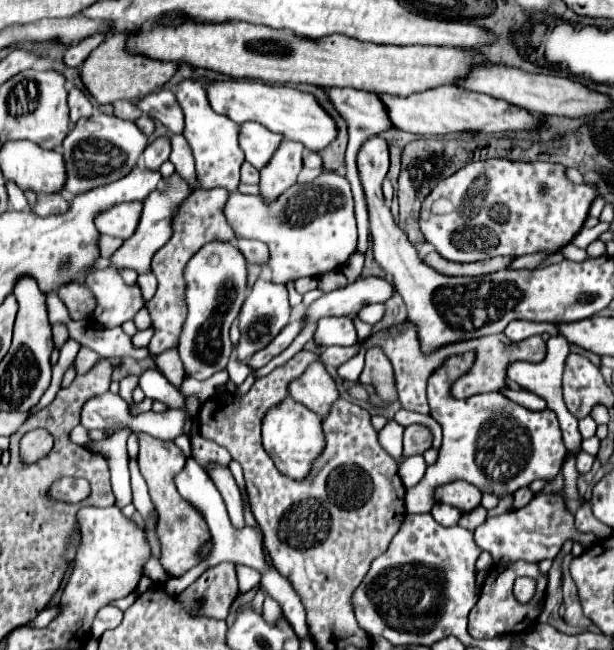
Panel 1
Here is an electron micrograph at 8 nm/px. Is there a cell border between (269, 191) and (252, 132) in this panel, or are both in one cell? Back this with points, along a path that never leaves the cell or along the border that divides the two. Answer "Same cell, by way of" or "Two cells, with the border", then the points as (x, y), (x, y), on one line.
Two cells, with the border (260, 170), (271, 160), (273, 153), (275, 153), (277, 147), (279, 147), (279, 145), (283, 142), (284, 138)

